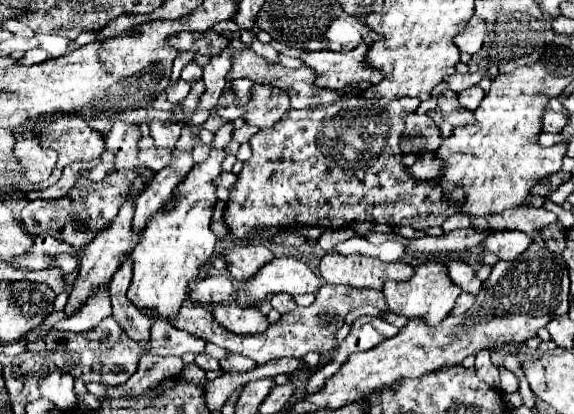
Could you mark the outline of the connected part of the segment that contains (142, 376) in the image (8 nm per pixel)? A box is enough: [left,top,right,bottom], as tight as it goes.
[88,354,182,398]

